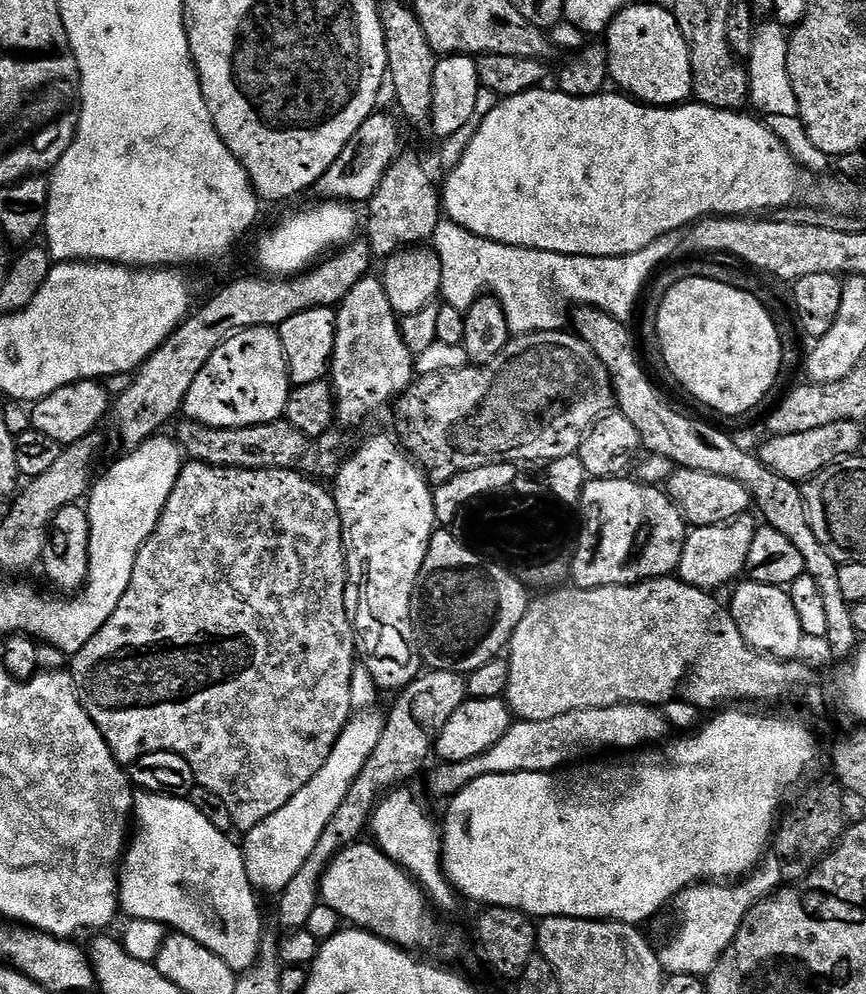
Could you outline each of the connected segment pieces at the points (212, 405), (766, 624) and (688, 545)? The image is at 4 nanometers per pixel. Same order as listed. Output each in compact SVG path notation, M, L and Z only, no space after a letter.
M246 328L242 332L235 332L227 342L218 346L218 350L214 350L214 354L210 354L210 362L202 366L198 378L194 378L194 386L190 386L186 394L182 412L195 424L205 424L211 428L258 426L284 416L289 391L288 363L279 331L276 328Z
M745 579L743 583L735 585L737 588L732 592L732 604L730 603L732 617L742 634L742 638L746 640L749 647L753 648L754 651L766 656L773 656L776 660L797 659L801 655L800 647L806 644L806 637L802 630L802 624L798 622L798 614L794 611L794 602L791 595L784 588L778 586L770 586L749 579Z
M747 512L725 526L692 528L683 544L682 558L676 571L679 579L685 584L711 592L732 579L735 581L743 573L746 556L758 527L758 522L751 516Z

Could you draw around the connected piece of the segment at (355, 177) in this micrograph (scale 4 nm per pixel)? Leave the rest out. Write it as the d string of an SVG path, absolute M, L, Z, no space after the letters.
M373 114L358 126L358 134L346 142L346 150L338 154L334 166L318 178L314 189L315 195L324 202L356 202L352 200L361 200L367 202L371 200L374 190L382 182L386 170L401 155L400 132L396 129L396 124L388 116Z

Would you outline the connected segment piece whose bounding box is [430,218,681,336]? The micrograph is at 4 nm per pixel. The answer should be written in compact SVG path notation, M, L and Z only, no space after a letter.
M444 218L434 230L430 244L436 249L438 262L441 263L440 296L444 304L454 306L459 312L465 313L481 296L491 294L506 316L509 333L525 336L531 332L561 331L566 324L566 316L560 313L564 300L569 300L572 306L596 308L621 322L628 322L631 316L633 319L646 285L653 279L657 269L661 267L659 264L667 256L675 254L676 247L680 244L680 238L676 234L664 236L661 240L655 240L650 246L629 256L563 256L557 252L543 252L533 248L519 248L490 242L486 238L478 238L474 234L470 234L470 230L458 226L453 220Z

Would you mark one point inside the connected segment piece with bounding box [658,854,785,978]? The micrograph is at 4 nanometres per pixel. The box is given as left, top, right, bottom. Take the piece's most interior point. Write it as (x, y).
(711, 913)

